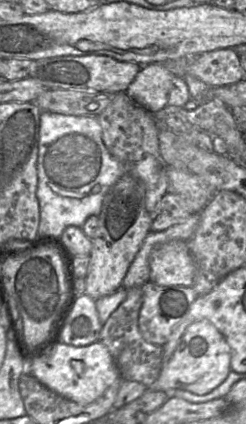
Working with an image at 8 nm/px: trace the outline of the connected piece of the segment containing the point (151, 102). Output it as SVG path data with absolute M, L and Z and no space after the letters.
M143 65L126 93L138 105L155 114L166 107L174 75L163 65Z

